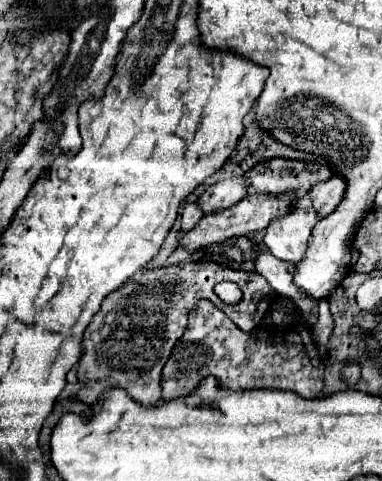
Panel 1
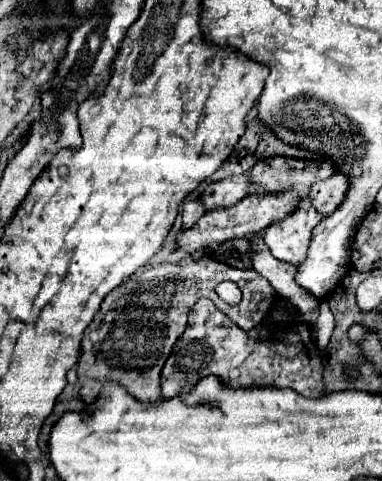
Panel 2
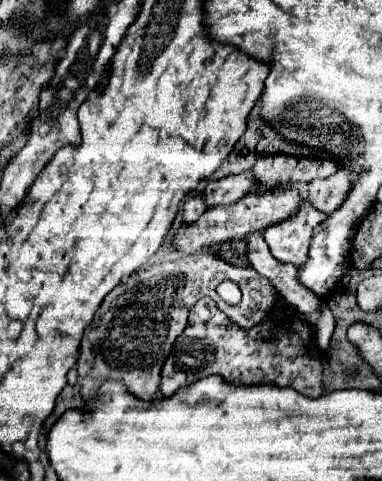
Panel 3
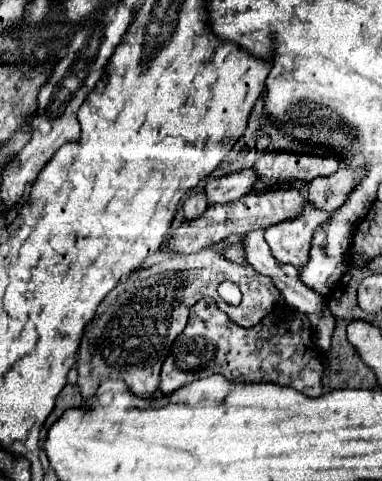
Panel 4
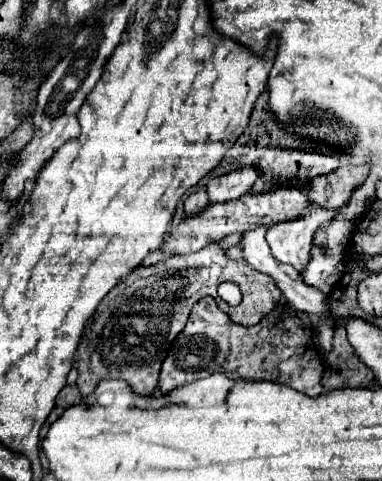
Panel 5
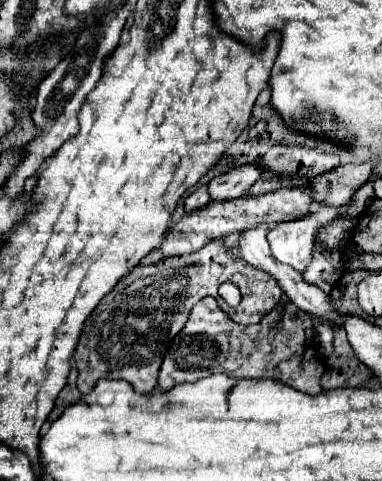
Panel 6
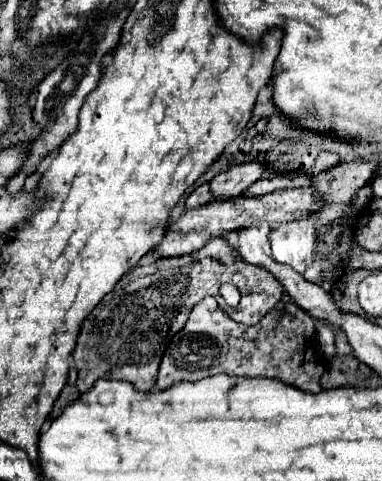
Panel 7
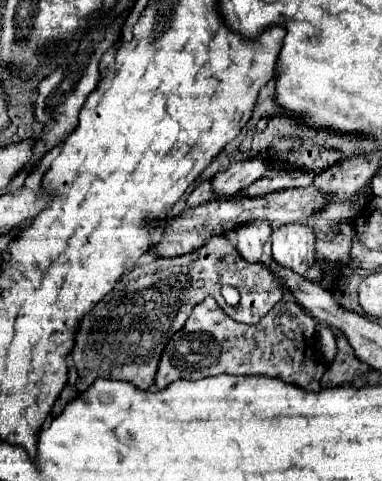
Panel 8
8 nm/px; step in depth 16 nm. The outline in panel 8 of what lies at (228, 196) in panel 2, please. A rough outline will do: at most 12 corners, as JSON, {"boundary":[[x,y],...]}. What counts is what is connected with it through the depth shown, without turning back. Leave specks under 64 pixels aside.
{"boundary":[[260,154],[212,178],[216,198],[238,196],[272,164]]}

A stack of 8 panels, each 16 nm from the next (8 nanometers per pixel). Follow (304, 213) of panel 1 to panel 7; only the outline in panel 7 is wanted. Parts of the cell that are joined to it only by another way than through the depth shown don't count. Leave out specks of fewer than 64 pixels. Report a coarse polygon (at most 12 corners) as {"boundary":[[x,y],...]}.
{"boundary":[[348,204],[320,206],[308,218],[270,230],[276,262],[304,274],[320,222],[348,216]]}

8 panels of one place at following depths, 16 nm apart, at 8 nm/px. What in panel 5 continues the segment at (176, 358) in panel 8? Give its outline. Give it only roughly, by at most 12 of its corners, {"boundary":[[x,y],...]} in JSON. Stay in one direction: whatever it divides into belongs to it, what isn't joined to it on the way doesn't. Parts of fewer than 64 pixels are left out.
{"boundary":[[202,298],[160,390],[222,372],[322,394],[312,322],[284,304],[260,324]]}

